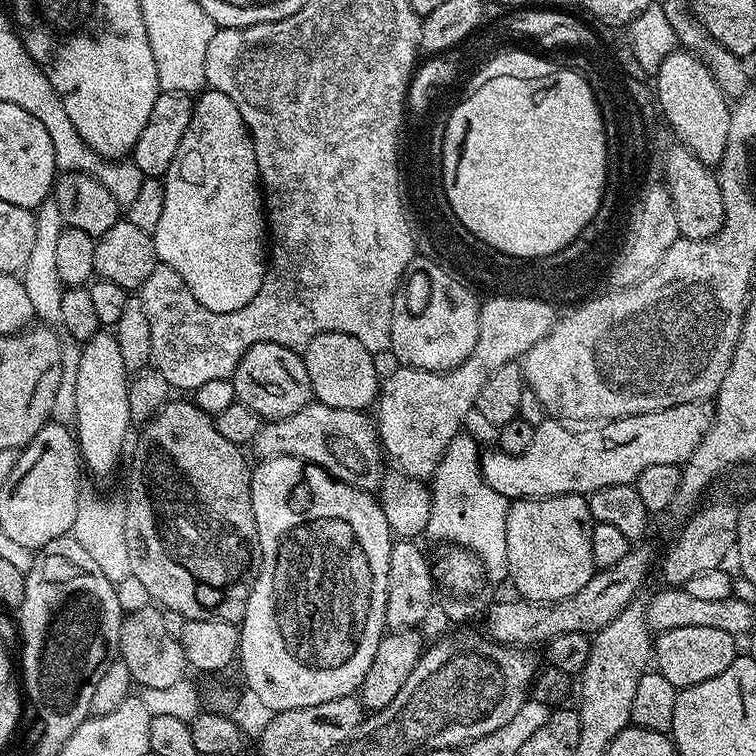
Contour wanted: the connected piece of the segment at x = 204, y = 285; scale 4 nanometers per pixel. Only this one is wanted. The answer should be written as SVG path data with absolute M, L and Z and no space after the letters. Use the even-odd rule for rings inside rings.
M204 90L195 97L190 126L182 137L182 146L174 154L170 170L162 178L165 206L156 232L151 234L157 261L182 274L182 282L190 286L190 294L215 312L242 310L264 281L266 271L266 213L260 187L258 158L254 154L252 135L248 133L238 106L215 90Z

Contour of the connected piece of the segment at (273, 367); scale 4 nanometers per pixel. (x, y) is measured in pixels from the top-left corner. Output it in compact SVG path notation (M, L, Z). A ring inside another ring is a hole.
M258 342L242 354L231 378L236 399L250 406L265 421L298 414L313 399L310 374L306 374L303 355L299 351L278 346L274 342Z

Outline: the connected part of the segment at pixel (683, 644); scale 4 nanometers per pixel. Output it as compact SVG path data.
M681 626L679 630L666 630L654 640L654 664L662 678L670 681L677 690L698 686L698 682L722 674L738 655L736 637L714 626Z

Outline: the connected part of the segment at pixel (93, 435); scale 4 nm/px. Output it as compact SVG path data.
M99 330L89 340L83 341L78 358L78 378L74 382L74 435L83 467L87 471L89 468L96 476L108 476L115 470L128 440L128 428L133 427L129 379L128 367L126 362L122 362L122 353L111 331Z

